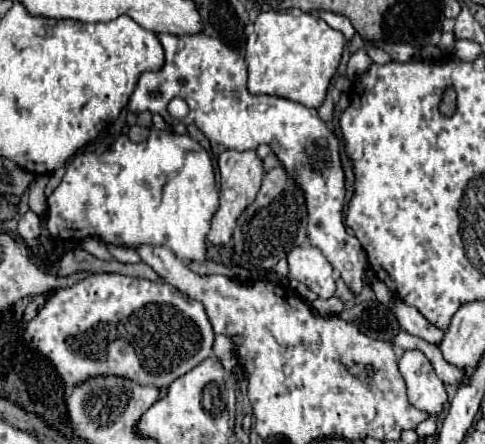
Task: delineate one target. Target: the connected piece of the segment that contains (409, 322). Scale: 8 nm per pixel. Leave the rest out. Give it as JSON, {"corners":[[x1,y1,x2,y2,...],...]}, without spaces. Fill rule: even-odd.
{"corners":[[395,298,391,302,391,306,393,306,395,318,397,318,401,330,415,334,431,344,439,344,439,338,443,338,443,332,439,328,435,328,431,322,427,322,427,318,415,306,411,306,399,298]]}

